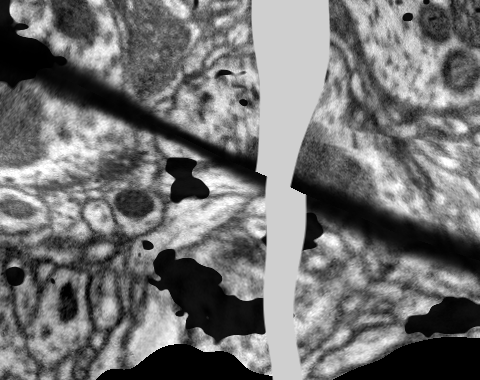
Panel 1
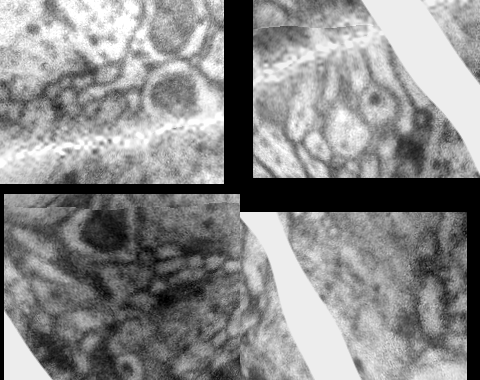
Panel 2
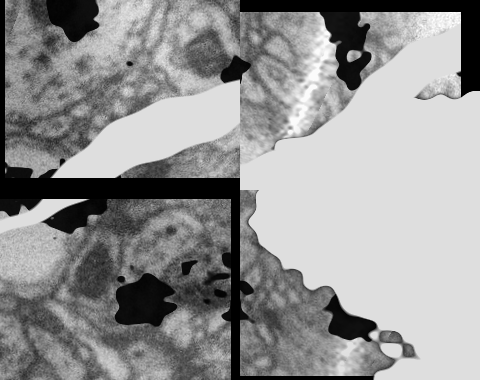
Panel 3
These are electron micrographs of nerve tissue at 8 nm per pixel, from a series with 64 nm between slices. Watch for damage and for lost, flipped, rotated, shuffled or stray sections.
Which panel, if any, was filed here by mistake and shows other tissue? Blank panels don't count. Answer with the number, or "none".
1

